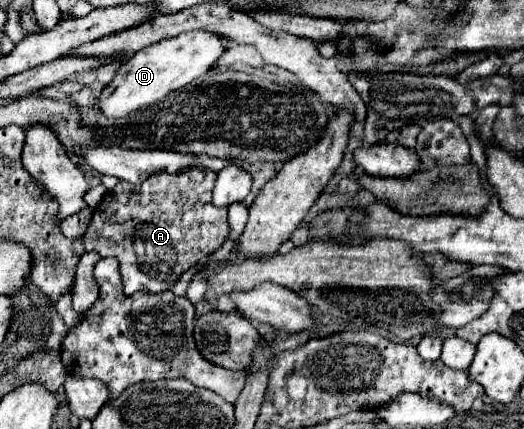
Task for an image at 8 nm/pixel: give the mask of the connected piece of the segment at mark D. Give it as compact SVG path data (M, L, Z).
M192 31L182 33L172 39L162 39L160 43L138 51L128 61L120 65L112 83L102 89L98 99L98 109L108 119L128 117L140 109L146 109L158 101L162 101L168 93L182 89L184 85L192 83L194 79L202 77L216 59L224 53L224 43L216 33L208 31Z

